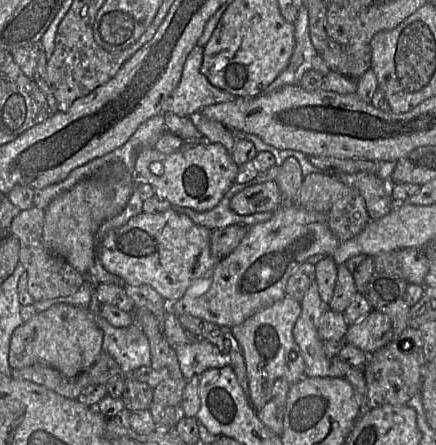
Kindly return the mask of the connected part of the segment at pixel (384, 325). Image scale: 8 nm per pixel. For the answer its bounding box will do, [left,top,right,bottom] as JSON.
[344,311,394,354]

